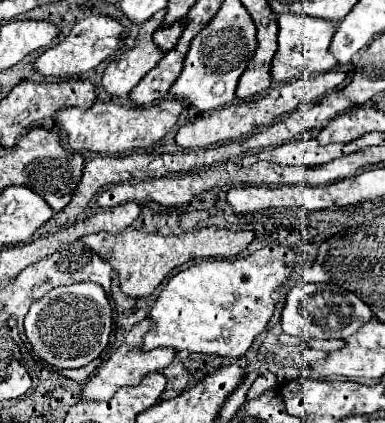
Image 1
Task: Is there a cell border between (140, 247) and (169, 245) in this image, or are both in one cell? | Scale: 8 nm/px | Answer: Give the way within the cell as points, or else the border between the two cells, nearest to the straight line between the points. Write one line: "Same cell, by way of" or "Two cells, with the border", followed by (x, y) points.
Same cell, by way of (155, 247)

